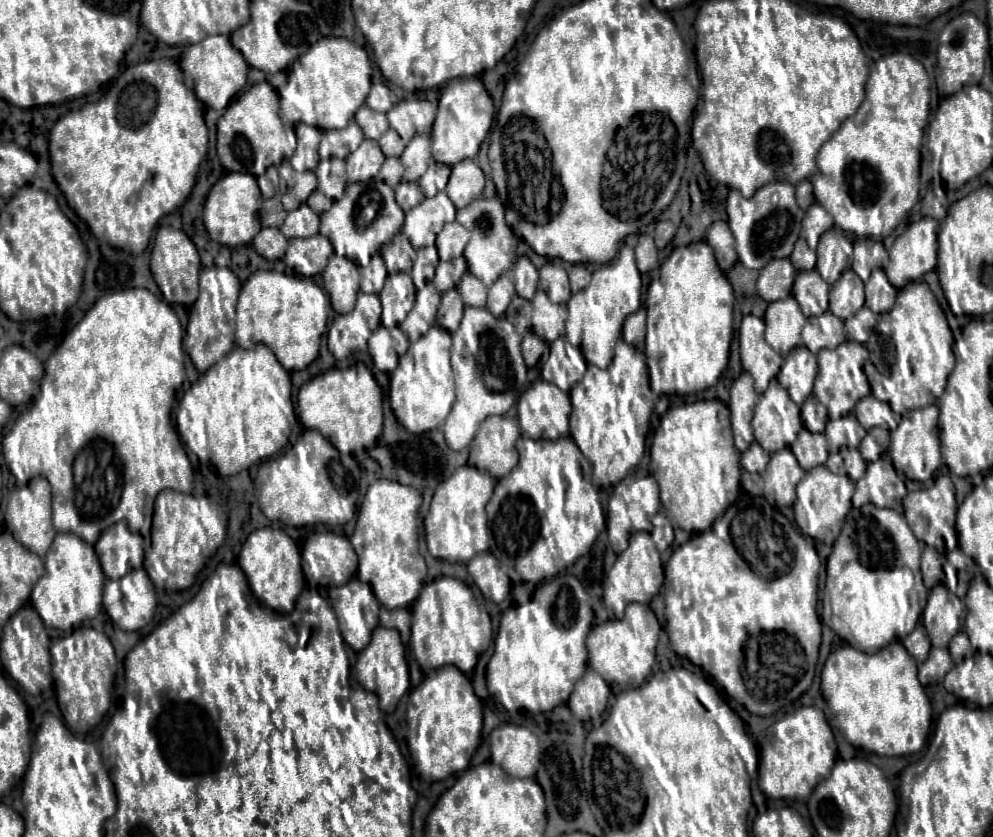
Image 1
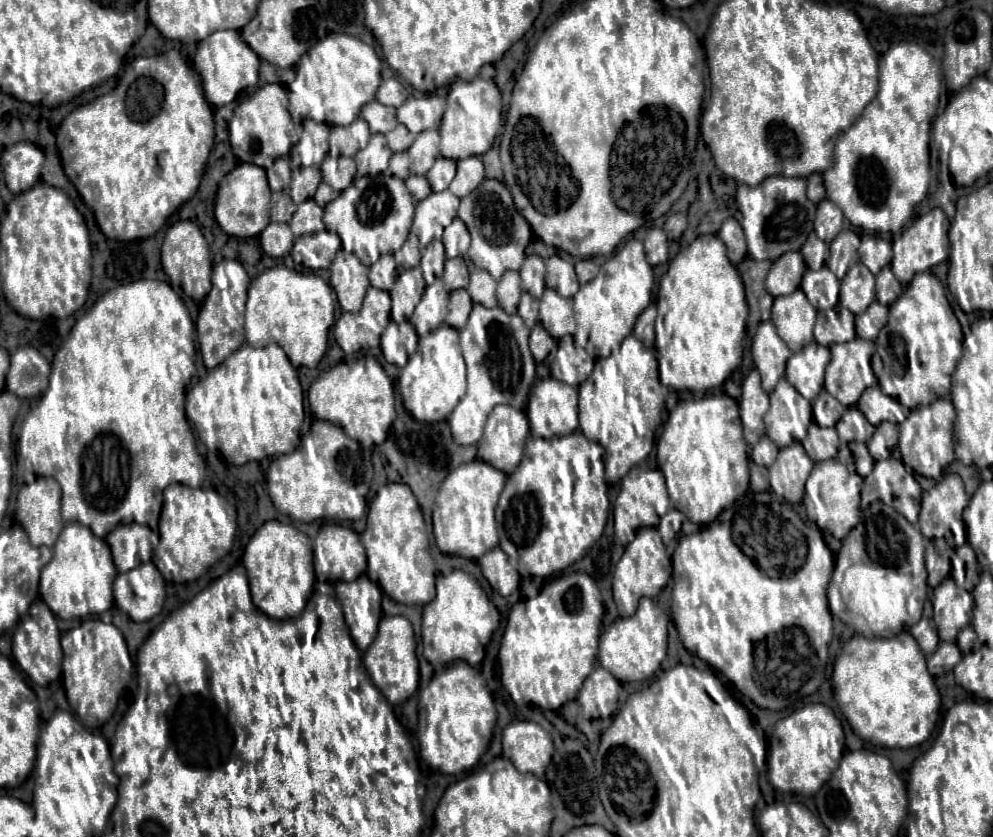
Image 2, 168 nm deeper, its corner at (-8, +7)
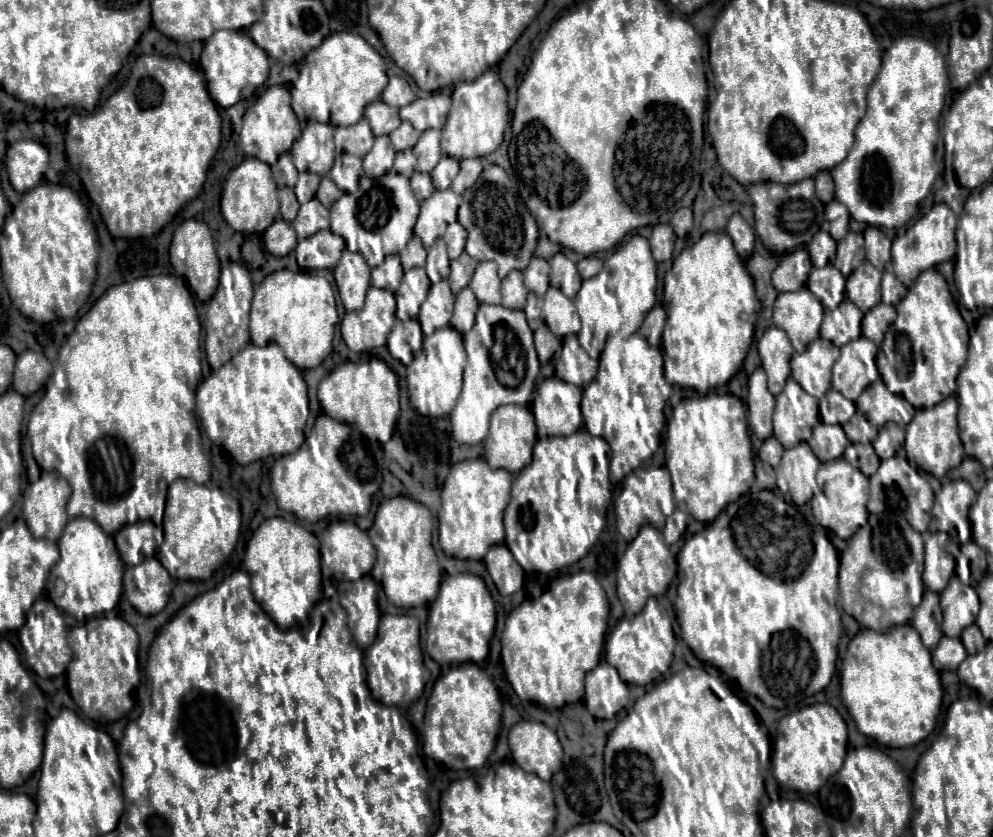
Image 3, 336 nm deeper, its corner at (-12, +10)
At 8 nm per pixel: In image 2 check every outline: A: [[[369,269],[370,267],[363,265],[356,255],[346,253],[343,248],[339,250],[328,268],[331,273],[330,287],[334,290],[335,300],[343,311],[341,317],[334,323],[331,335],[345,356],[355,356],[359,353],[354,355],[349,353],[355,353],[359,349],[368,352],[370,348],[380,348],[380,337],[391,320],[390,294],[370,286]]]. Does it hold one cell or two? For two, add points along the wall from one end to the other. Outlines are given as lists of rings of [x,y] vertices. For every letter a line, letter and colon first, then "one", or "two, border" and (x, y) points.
A: two, border (369, 285), (366, 288), (360, 307), (356, 311), (343, 312)

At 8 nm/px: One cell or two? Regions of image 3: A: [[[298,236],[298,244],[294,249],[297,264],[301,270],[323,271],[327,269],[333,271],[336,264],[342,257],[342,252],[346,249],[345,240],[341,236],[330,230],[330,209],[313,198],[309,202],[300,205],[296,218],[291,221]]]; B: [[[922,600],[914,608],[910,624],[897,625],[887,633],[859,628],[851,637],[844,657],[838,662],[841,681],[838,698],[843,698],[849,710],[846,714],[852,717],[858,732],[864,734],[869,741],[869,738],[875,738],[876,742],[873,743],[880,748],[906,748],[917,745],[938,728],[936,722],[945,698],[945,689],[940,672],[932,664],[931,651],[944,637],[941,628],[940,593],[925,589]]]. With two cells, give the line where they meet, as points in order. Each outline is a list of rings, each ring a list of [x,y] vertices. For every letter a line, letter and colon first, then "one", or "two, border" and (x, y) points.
A: two, border (329, 229), (319, 229), (310, 235), (298, 239)
B: two, border (909, 624), (919, 634), (921, 642), (930, 651)

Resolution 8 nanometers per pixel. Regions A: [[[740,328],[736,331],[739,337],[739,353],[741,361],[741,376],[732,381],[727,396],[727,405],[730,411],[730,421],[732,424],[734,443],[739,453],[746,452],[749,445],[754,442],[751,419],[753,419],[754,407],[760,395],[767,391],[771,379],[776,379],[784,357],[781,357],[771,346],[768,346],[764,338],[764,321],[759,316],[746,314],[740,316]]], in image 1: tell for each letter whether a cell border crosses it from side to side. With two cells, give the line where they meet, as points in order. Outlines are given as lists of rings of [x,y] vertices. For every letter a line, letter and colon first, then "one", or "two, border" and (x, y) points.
A: two, border (741, 371), (746, 371), (750, 375), (753, 380), (753, 388), (760, 394)

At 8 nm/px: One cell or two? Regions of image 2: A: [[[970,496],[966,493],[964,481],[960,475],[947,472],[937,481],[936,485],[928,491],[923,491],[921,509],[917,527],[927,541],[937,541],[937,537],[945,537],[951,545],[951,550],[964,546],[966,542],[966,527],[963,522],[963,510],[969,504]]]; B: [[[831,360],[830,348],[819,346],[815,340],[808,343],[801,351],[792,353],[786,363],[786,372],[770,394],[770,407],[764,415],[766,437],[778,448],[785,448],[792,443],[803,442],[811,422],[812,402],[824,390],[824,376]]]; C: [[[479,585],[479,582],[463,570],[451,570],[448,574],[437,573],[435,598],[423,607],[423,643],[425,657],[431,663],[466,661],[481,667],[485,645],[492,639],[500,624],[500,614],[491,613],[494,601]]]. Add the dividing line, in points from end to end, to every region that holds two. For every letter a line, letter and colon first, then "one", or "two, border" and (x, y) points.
A: one
B: two, border (783, 376), (805, 398), (812, 401)
C: one

